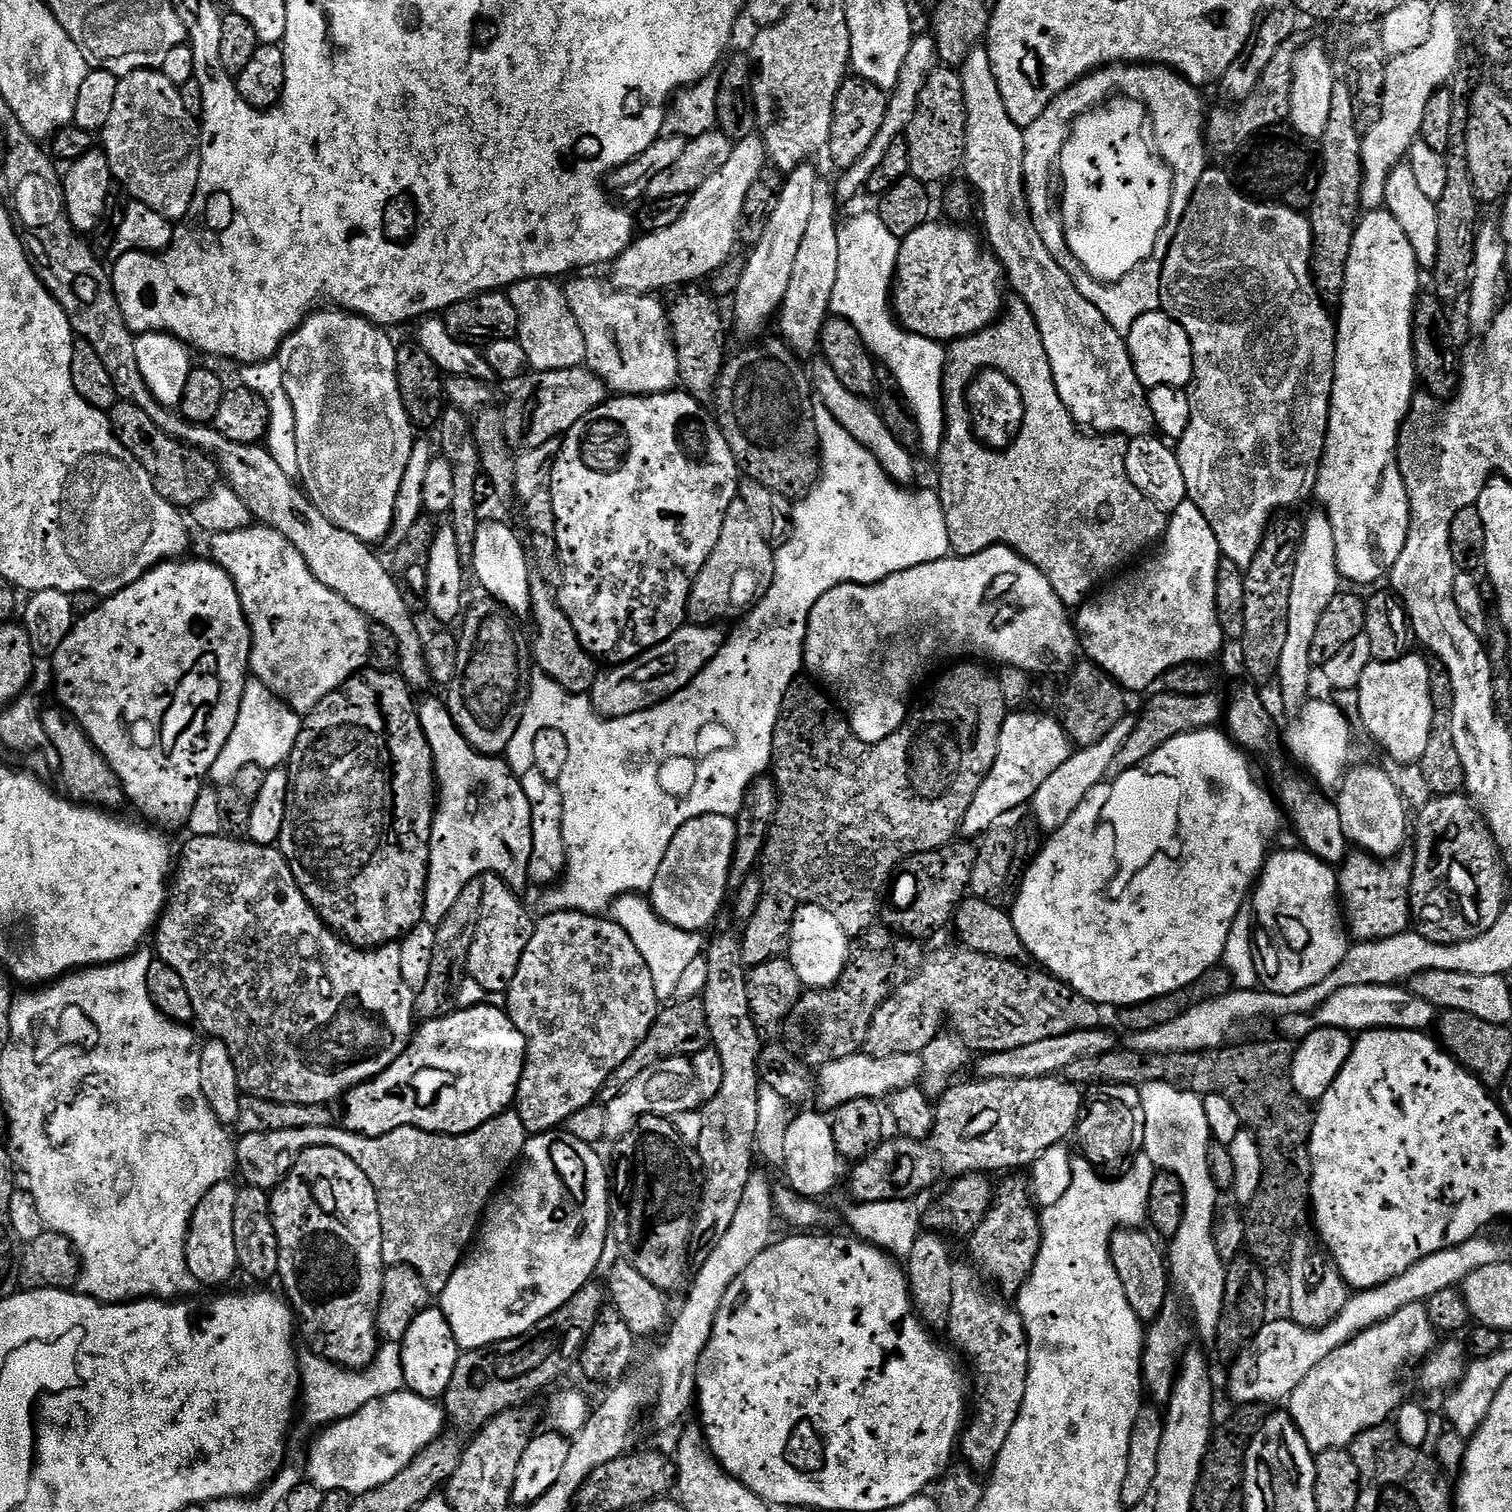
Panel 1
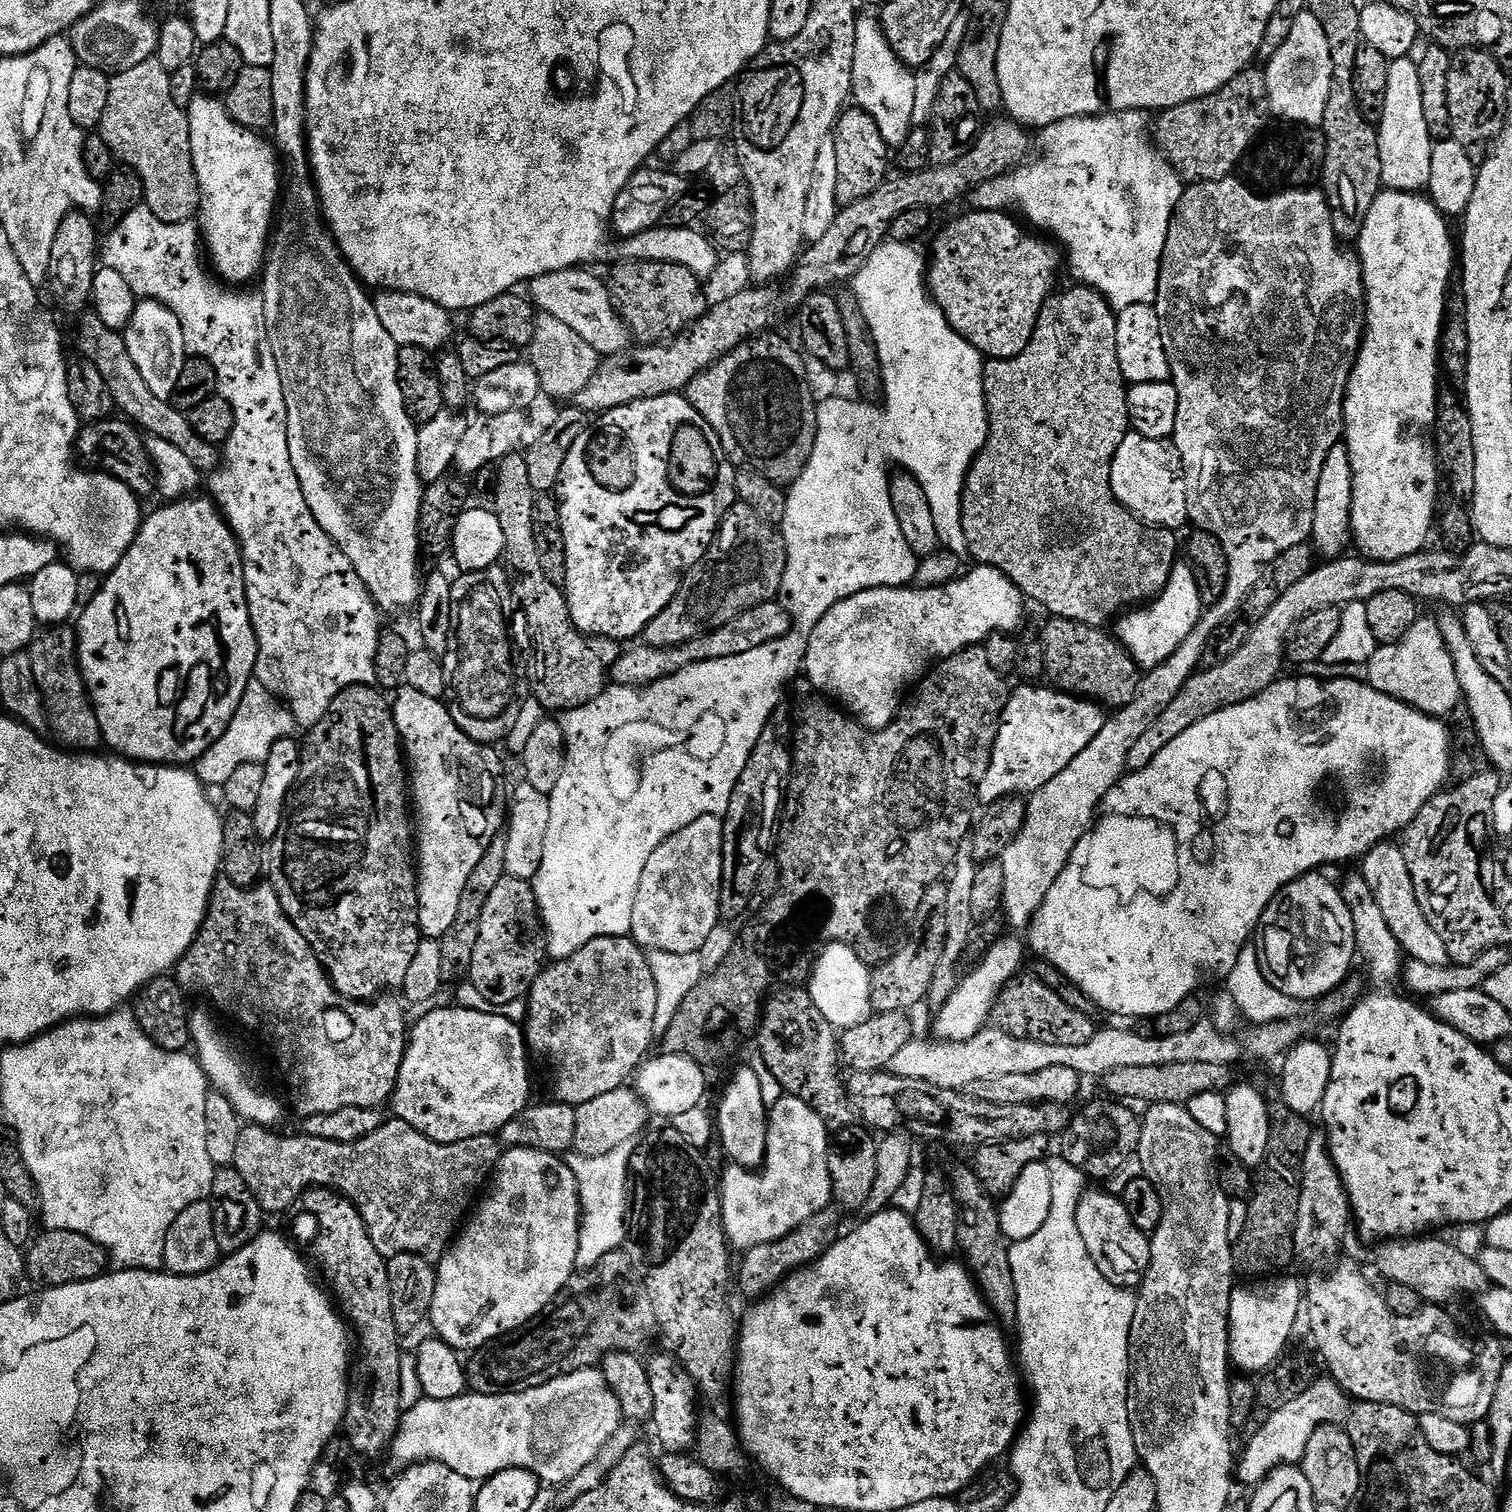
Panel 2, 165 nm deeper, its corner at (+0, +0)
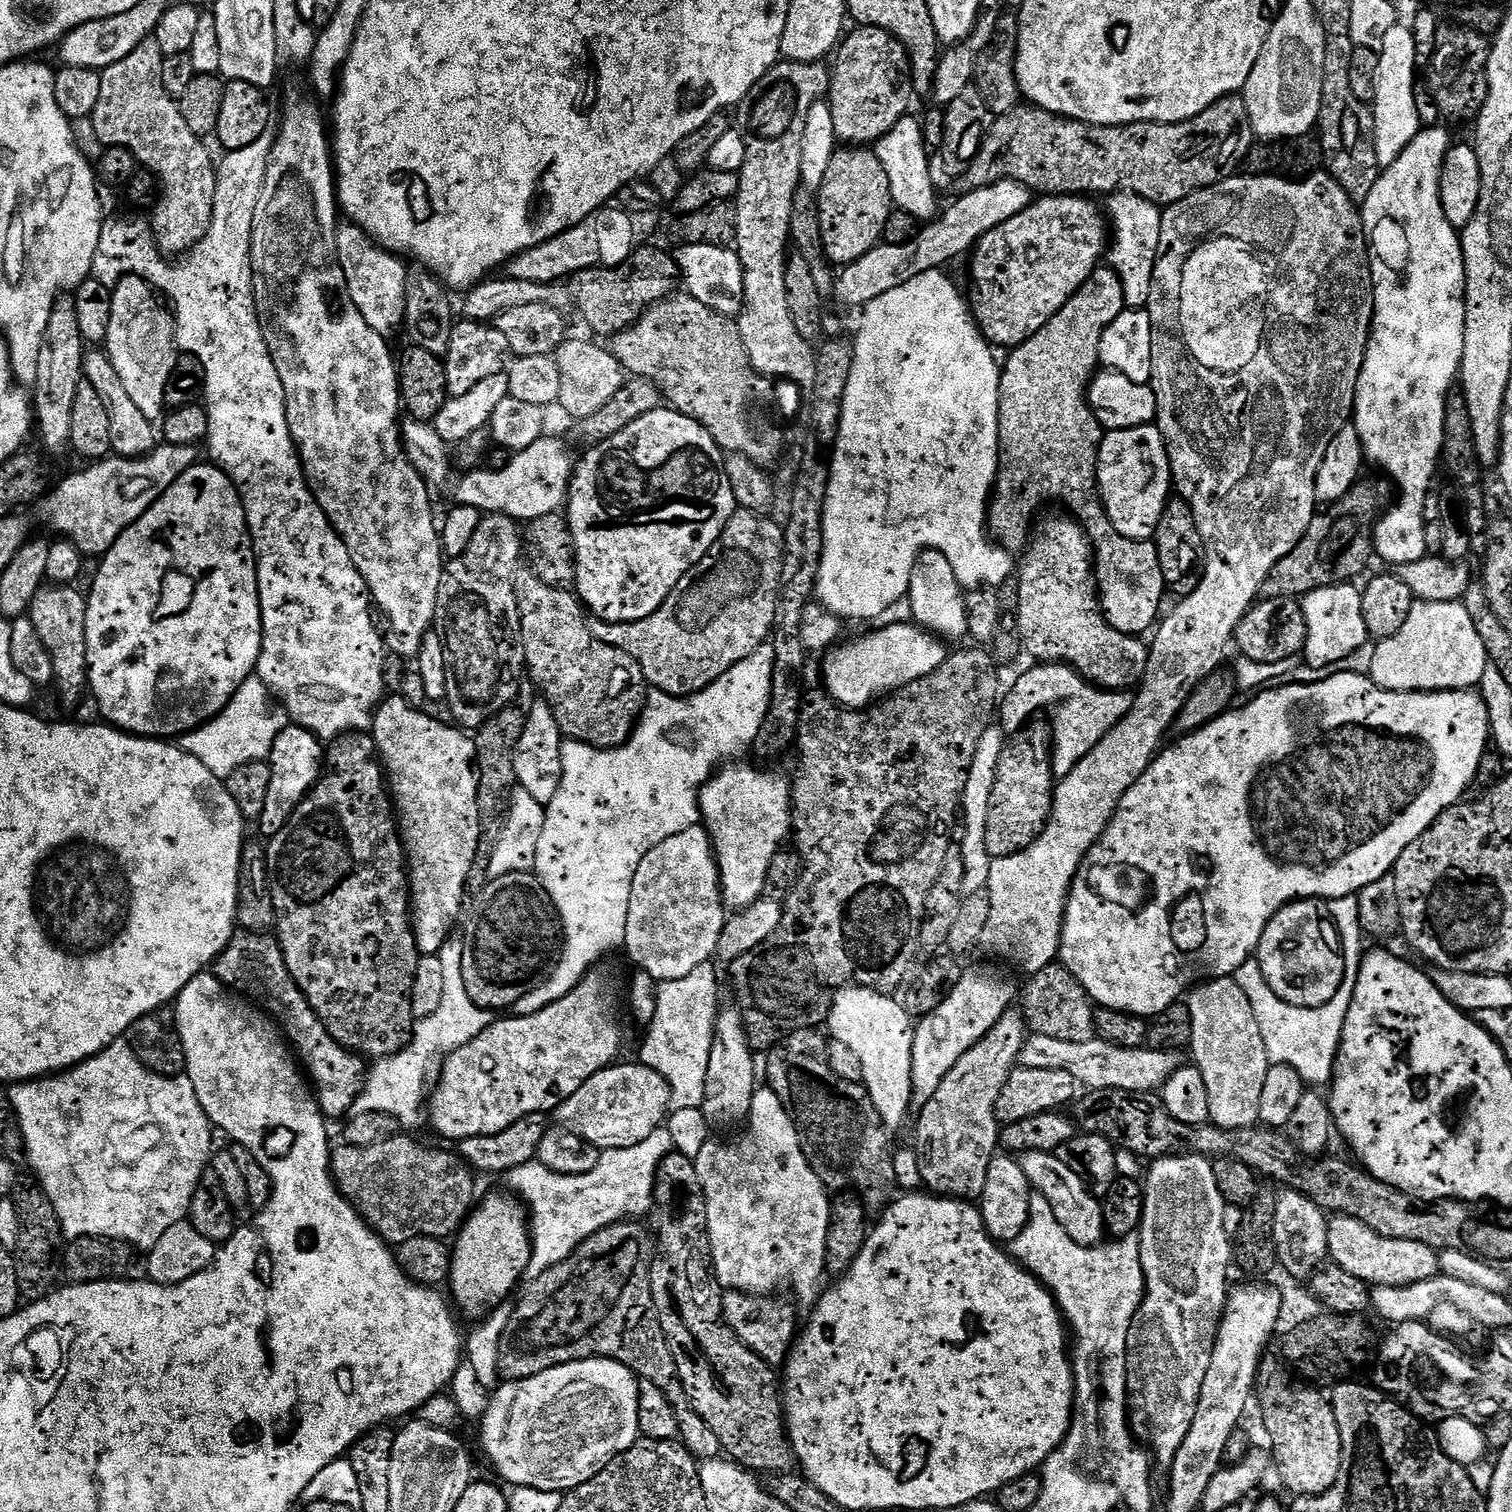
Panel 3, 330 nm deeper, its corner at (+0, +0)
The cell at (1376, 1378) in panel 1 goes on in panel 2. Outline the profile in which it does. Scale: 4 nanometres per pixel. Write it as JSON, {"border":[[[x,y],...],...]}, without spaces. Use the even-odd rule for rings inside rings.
{"border":[[[1323,1378],[1313,1379],[1308,1389],[1294,1402],[1275,1409],[1272,1416],[1252,1436],[1252,1441],[1244,1448],[1244,1453],[1238,1456],[1238,1480],[1251,1486],[1259,1486],[1276,1468],[1296,1466],[1301,1463],[1306,1454],[1306,1442],[1310,1442],[1310,1434],[1327,1424],[1343,1425],[1350,1411],[1350,1397],[1342,1391],[1335,1380]]]}

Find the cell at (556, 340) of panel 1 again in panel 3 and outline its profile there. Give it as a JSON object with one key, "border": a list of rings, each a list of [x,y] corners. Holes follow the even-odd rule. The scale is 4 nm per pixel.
{"border":[[[569,338],[564,345],[554,353],[558,362],[559,373],[562,374],[562,390],[558,401],[559,407],[564,407],[568,416],[573,416],[576,422],[585,420],[590,414],[596,414],[622,390],[626,382],[624,368],[614,358],[614,354],[607,347],[600,344],[591,344],[588,340]]]}

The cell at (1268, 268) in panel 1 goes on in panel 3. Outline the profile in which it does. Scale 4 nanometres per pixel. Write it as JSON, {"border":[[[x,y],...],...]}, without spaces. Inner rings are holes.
{"border":[[[1237,174],[1234,176],[1229,176],[1228,179],[1223,180],[1222,182],[1212,184],[1208,188],[1198,188],[1196,191],[1191,192],[1191,194],[1189,194],[1186,198],[1179,200],[1177,204],[1167,205],[1162,212],[1162,234],[1160,235],[1160,240],[1172,240],[1172,234],[1204,234],[1204,232],[1208,232],[1208,230],[1212,230],[1212,228],[1216,228],[1216,226],[1220,226],[1220,224],[1228,224],[1228,220],[1230,220],[1230,218],[1236,218],[1236,222],[1238,222],[1238,216],[1240,216],[1240,218],[1242,218],[1242,216],[1250,218],[1250,234],[1254,234],[1254,236],[1256,236],[1256,244],[1260,244],[1260,246],[1262,246],[1262,250],[1268,254],[1268,258],[1270,258],[1270,260],[1272,260],[1272,264],[1274,264],[1272,282],[1274,282],[1274,284],[1278,282],[1278,286],[1272,286],[1272,290],[1274,290],[1274,294],[1276,294],[1276,302],[1282,302],[1282,306],[1284,306],[1284,308],[1282,308],[1282,312],[1292,312],[1292,314],[1282,314],[1284,318],[1264,318],[1262,332],[1260,332],[1260,340],[1240,340],[1240,336],[1242,336],[1242,334],[1240,334],[1240,332],[1242,332],[1242,328],[1240,328],[1240,318],[1244,316],[1244,304],[1242,304],[1242,302],[1240,302],[1240,298],[1238,298],[1238,296],[1240,296],[1240,294],[1238,294],[1238,290],[1236,290],[1236,288],[1230,288],[1230,278],[1226,278],[1226,280],[1224,280],[1224,276],[1218,276],[1218,270],[1214,270],[1214,262],[1212,262],[1212,264],[1210,264],[1210,262],[1156,262],[1156,265],[1154,266],[1152,296],[1148,299],[1146,311],[1150,314],[1150,318],[1152,319],[1153,331],[1152,379],[1150,381],[1150,387],[1156,394],[1155,423],[1158,425],[1160,432],[1164,436],[1164,445],[1168,447],[1168,461],[1172,467],[1172,483],[1175,491],[1178,493],[1179,499],[1185,500],[1188,505],[1192,507],[1192,513],[1196,519],[1196,525],[1198,526],[1198,530],[1204,539],[1204,546],[1206,549],[1204,581],[1199,584],[1199,586],[1197,586],[1196,589],[1189,594],[1189,596],[1183,597],[1183,599],[1179,601],[1180,605],[1178,605],[1168,617],[1165,615],[1163,619],[1159,621],[1158,627],[1155,629],[1154,635],[1151,637],[1153,640],[1150,640],[1150,647],[1148,649],[1148,665],[1144,671],[1144,678],[1140,681],[1132,697],[1130,714],[1126,714],[1126,718],[1122,718],[1122,722],[1118,722],[1118,726],[1114,726],[1114,730],[1110,730],[1110,734],[1106,734],[1106,738],[1102,738],[1102,742],[1098,742],[1098,746],[1094,746],[1094,750],[1090,750],[1090,754],[1086,754],[1086,758],[1082,758],[1078,762],[1078,766],[1074,766],[1074,770],[1070,770],[1070,774],[1059,777],[1058,783],[1055,785],[1052,794],[1052,816],[1048,820],[1048,825],[1042,830],[1042,834],[1037,838],[1036,841],[1034,841],[1032,845],[1030,845],[1028,849],[1019,853],[1018,858],[996,858],[992,861],[992,865],[990,866],[990,878],[988,879],[987,887],[988,893],[990,894],[990,918],[988,921],[986,921],[986,930],[982,930],[982,948],[983,951],[988,951],[990,955],[997,956],[997,958],[1000,960],[1009,960],[1010,963],[1017,964],[1017,966],[1022,968],[1025,971],[1024,973],[1027,975],[1032,975],[1037,973],[1038,970],[1045,969],[1046,966],[1050,966],[1052,963],[1054,963],[1057,957],[1059,957],[1060,939],[1062,938],[1062,926],[1064,925],[1064,915],[1066,914],[1066,906],[1068,905],[1068,896],[1072,893],[1072,883],[1074,883],[1076,876],[1078,873],[1080,873],[1080,868],[1082,865],[1084,865],[1085,858],[1088,857],[1088,851],[1099,842],[1100,835],[1103,834],[1103,832],[1106,830],[1106,826],[1109,824],[1109,822],[1111,822],[1112,816],[1116,812],[1116,809],[1120,807],[1120,803],[1126,794],[1126,790],[1130,790],[1130,786],[1134,786],[1134,782],[1138,782],[1138,778],[1142,778],[1142,774],[1150,767],[1150,765],[1152,765],[1152,761],[1156,759],[1158,753],[1161,751],[1162,745],[1165,743],[1165,741],[1163,742],[1164,735],[1166,735],[1168,731],[1170,733],[1173,731],[1178,714],[1182,710],[1182,706],[1186,706],[1186,702],[1190,698],[1192,691],[1197,688],[1197,686],[1199,686],[1199,684],[1201,684],[1201,682],[1203,682],[1207,676],[1217,675],[1219,668],[1216,667],[1218,667],[1219,664],[1224,660],[1223,648],[1226,647],[1227,644],[1231,645],[1233,643],[1237,626],[1242,622],[1244,615],[1248,613],[1248,609],[1251,608],[1253,604],[1257,603],[1258,597],[1260,596],[1260,587],[1262,586],[1262,582],[1266,582],[1266,578],[1270,574],[1270,570],[1274,570],[1274,566],[1277,564],[1277,562],[1279,562],[1282,558],[1286,558],[1286,554],[1290,554],[1290,550],[1294,550],[1294,546],[1298,546],[1298,542],[1306,534],[1306,530],[1310,526],[1310,522],[1318,515],[1316,483],[1318,482],[1318,470],[1322,466],[1322,458],[1326,458],[1326,450],[1330,446],[1332,439],[1338,435],[1348,423],[1350,423],[1354,416],[1354,409],[1356,407],[1356,387],[1358,386],[1358,378],[1360,377],[1360,371],[1362,370],[1364,355],[1368,349],[1368,337],[1372,334],[1372,315],[1376,313],[1376,307],[1374,306],[1374,286],[1372,285],[1370,236],[1366,231],[1364,218],[1361,209],[1358,207],[1357,201],[1349,198],[1346,194],[1346,190],[1342,190],[1340,183],[1338,183],[1334,177],[1327,174],[1313,174],[1307,178],[1300,178],[1297,180],[1285,178],[1283,176],[1253,176],[1251,174]]]}

